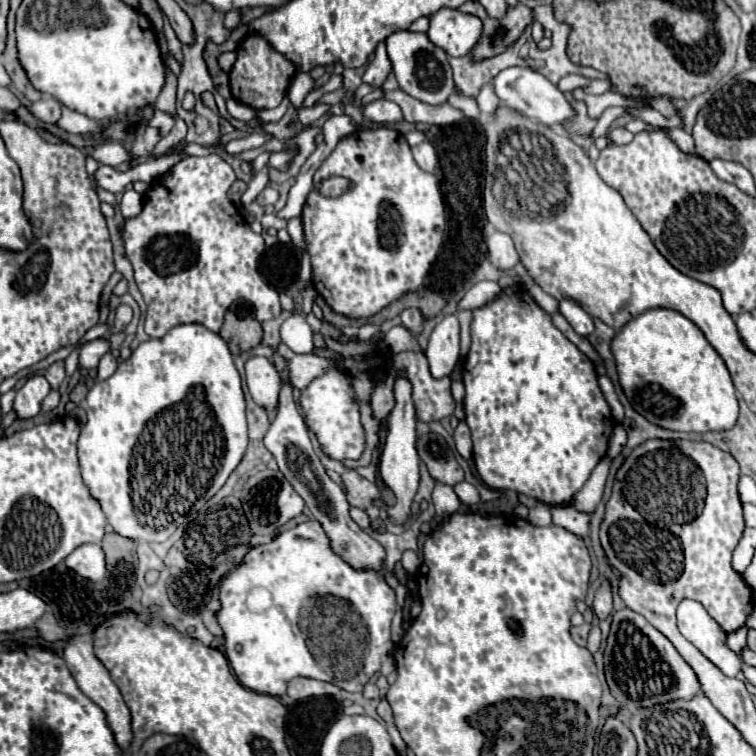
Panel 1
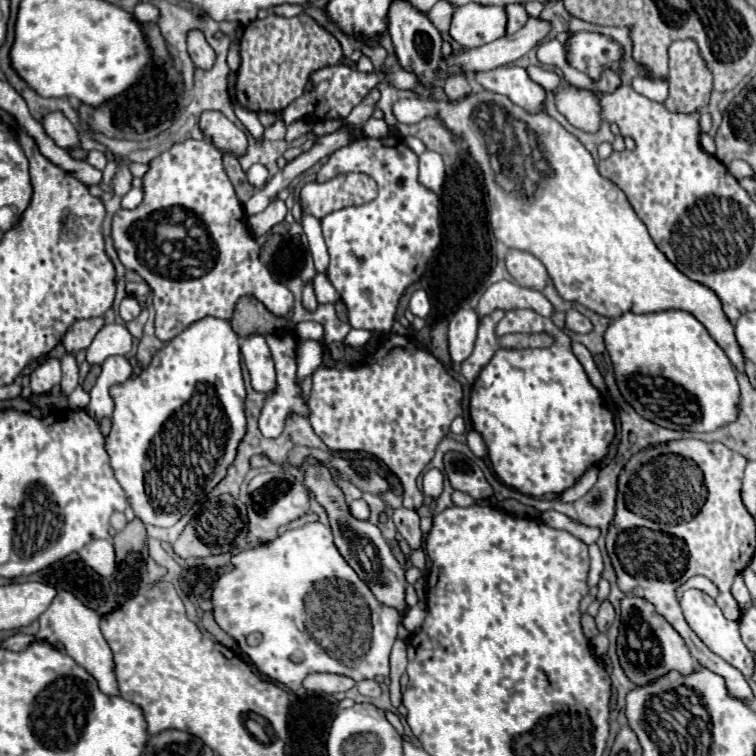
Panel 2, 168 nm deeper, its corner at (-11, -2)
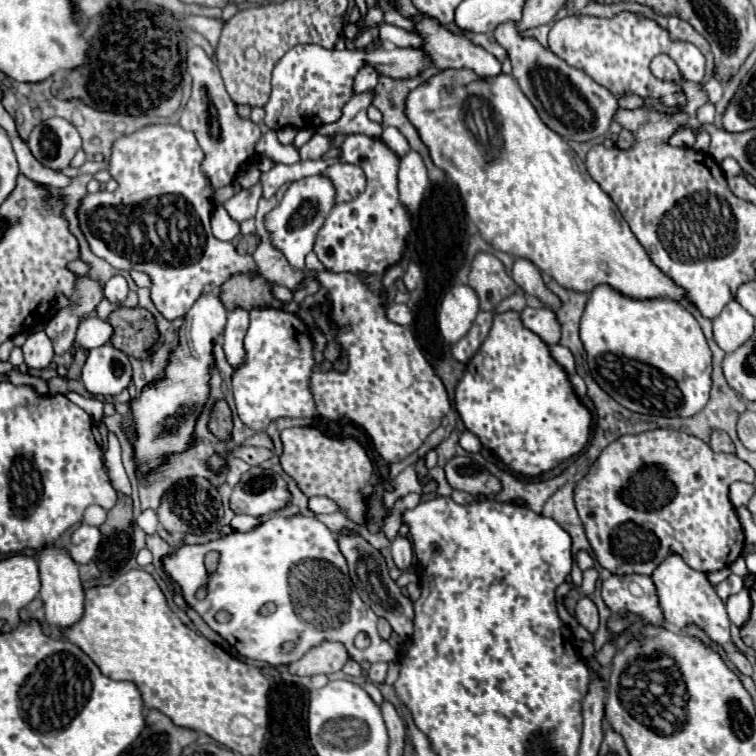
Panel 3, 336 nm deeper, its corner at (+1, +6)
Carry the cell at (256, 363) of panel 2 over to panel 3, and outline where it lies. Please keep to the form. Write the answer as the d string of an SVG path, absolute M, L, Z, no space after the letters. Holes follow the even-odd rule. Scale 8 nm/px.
M244 308L228 310L228 322L222 334L222 348L232 368L236 368L244 358L242 340L244 340L246 330L248 330L248 312Z

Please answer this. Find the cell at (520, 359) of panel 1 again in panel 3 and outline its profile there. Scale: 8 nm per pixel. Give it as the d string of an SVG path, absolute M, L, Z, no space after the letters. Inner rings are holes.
M504 312L494 318L494 326L478 354L480 356L474 356L468 362L464 376L456 386L456 410L464 426L480 438L484 448L494 450L510 470L522 476L540 476L584 450L592 416L576 398L566 372L554 362L548 346L522 326L518 312Z

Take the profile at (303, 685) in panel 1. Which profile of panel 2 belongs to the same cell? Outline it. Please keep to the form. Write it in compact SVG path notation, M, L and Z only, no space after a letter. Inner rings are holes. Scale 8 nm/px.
M310 674L304 678L302 686L308 692L326 692L326 694L338 694L338 692L348 692L356 682L346 676L338 674Z

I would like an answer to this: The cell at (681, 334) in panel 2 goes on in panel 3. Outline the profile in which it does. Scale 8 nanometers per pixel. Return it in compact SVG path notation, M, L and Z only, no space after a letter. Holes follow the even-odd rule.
M598 284L580 318L580 340L592 378L620 406L648 416L694 416L704 408L712 384L712 352L696 318L672 298L634 300L608 284Z

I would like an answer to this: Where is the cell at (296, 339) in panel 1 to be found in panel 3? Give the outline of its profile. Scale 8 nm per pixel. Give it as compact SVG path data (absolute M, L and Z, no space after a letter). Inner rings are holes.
M316 174L316 176L308 176L292 182L284 192L284 198L280 200L280 204L274 206L264 216L264 226L270 234L272 246L278 248L294 268L304 270L304 258L312 250L318 230L322 228L324 220L328 218L328 212L334 206L336 206L336 188L332 180L328 180L324 174Z

